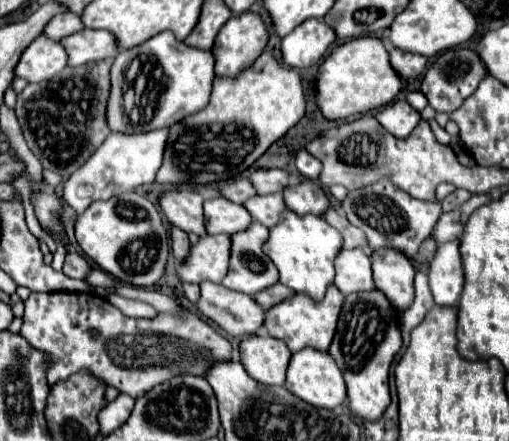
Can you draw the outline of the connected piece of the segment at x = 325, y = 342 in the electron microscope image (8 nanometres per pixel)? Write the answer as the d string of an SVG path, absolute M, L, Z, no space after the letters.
M329 286L325 298L321 302L313 302L305 294L295 294L293 298L287 298L285 302L267 310L265 328L267 328L269 336L283 340L291 352L299 352L303 348L315 348L315 350L327 352L329 344L333 340L335 328L337 328L341 306L343 306L343 294L335 286Z

